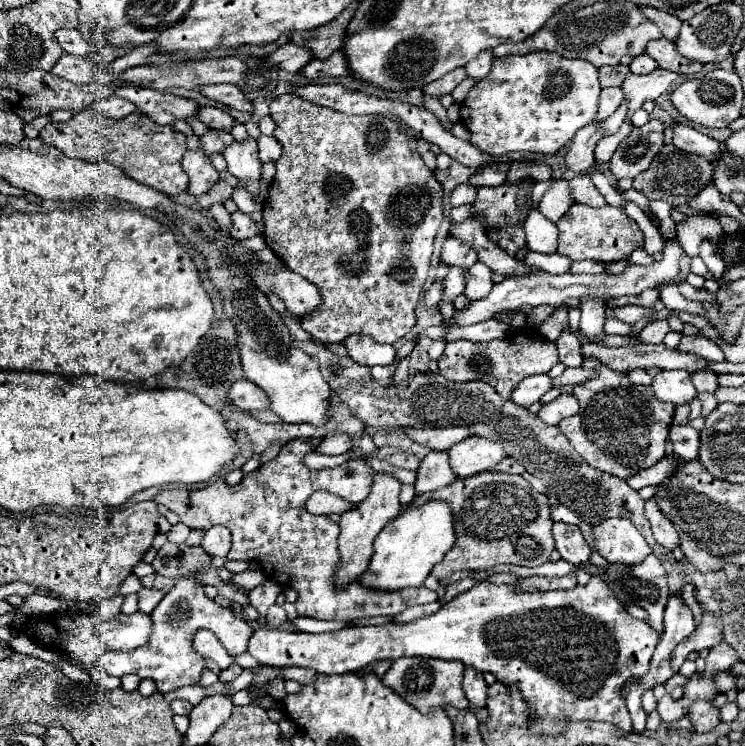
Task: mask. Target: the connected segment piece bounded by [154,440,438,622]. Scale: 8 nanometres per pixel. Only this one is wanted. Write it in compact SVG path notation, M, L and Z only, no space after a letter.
M292 440L272 462L262 464L252 474L246 474L236 486L228 486L220 478L202 490L162 490L154 496L154 500L176 512L180 522L188 528L208 530L216 524L228 528L232 532L230 560L256 560L260 568L268 572L268 578L294 588L298 592L296 610L300 616L350 622L370 616L396 616L406 606L438 600L436 592L426 586L384 592L364 584L360 586L360 576L346 588L338 588L334 584L340 562L340 552L336 546L340 528L330 522L328 516L304 512L304 502L312 490L328 490L346 502L360 502L368 496L374 472L362 458L344 462L332 470L308 470L300 460L310 450L312 444L308 440Z

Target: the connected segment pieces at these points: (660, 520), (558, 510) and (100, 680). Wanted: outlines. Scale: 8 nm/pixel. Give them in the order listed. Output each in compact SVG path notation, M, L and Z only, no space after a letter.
M656 498L646 500L644 512L646 512L646 518L648 518L650 524L652 524L652 532L654 532L656 542L662 544L662 546L668 548L668 550L674 550L674 548L678 546L678 534L676 534L672 522L670 522L668 518L664 518L664 514L662 514Z
M558 504L554 510L552 510L552 520L554 522L564 522L564 524L580 524L578 518L574 518L574 512L570 512L564 504Z
M82 668L82 670L90 676L90 680L92 680L96 686L100 686L100 688L104 688L104 690L112 690L112 688L120 686L120 678L108 676L108 674L104 674L104 670L100 670L100 668Z

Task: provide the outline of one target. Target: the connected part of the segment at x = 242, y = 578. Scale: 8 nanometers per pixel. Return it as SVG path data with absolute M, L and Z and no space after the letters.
M246 570L246 572L234 574L234 578L232 578L232 582L238 584L240 588L244 588L244 590L252 590L256 584L260 584L264 580L266 580L266 576L264 576L262 570L250 570L250 572Z

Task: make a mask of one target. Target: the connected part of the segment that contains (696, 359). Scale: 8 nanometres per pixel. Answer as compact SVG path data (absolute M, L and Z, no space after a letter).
M592 342L582 344L584 356L594 356L612 370L626 372L628 368L682 368L686 372L710 370L710 362L692 352L670 350L664 344L636 344L626 348L606 348Z

